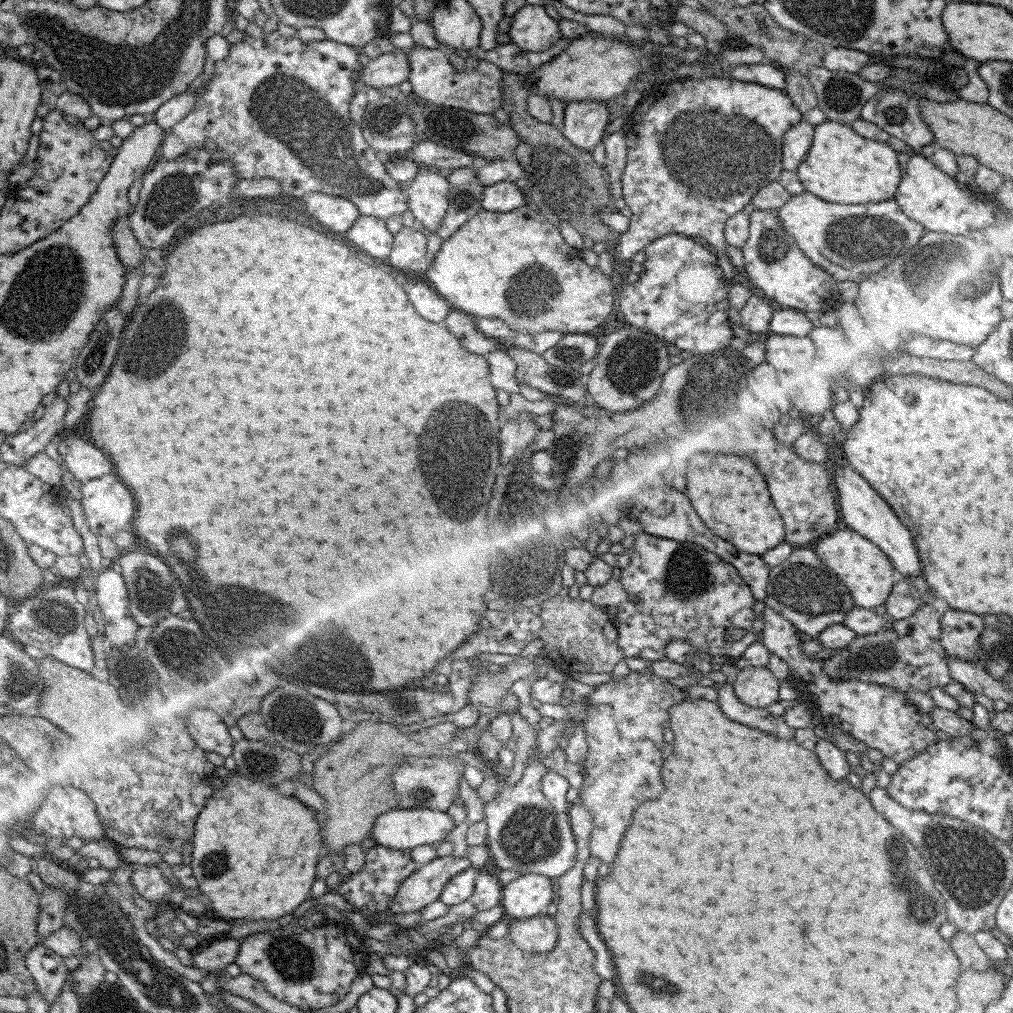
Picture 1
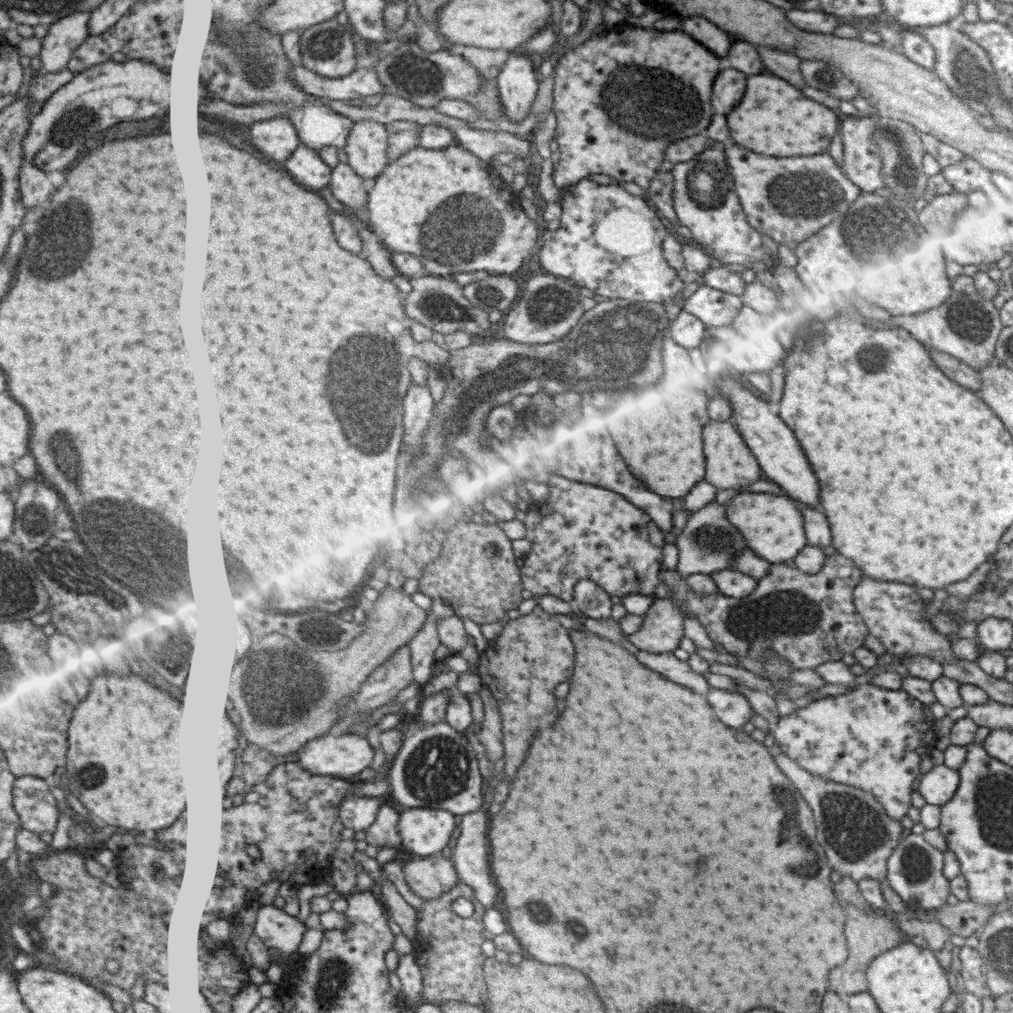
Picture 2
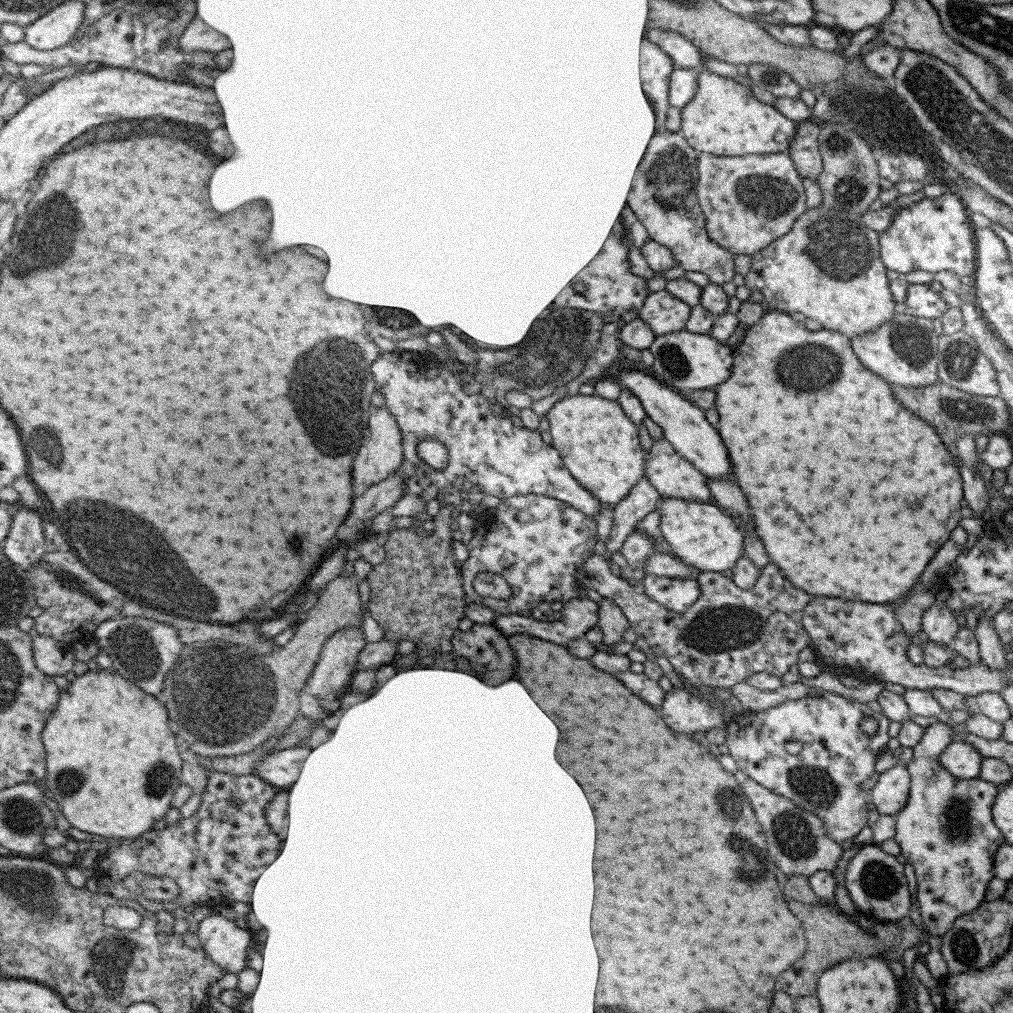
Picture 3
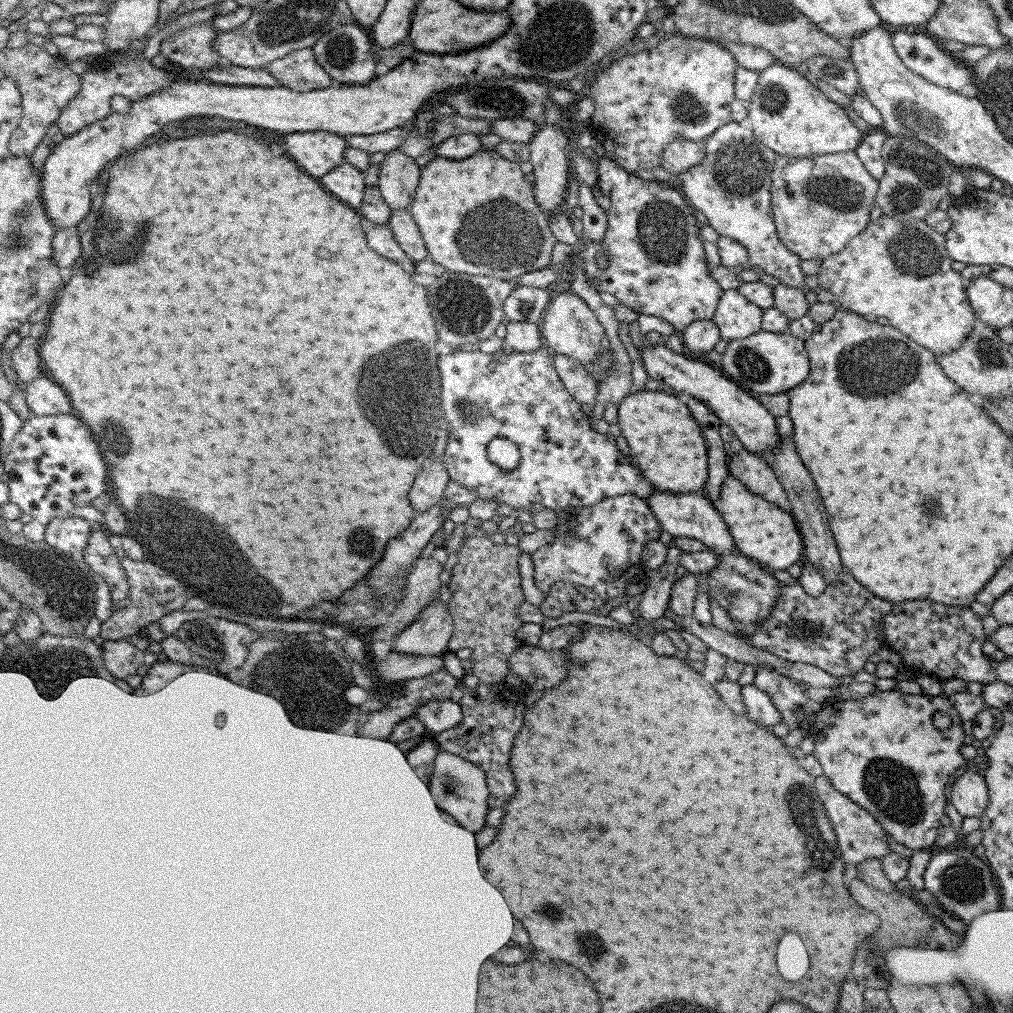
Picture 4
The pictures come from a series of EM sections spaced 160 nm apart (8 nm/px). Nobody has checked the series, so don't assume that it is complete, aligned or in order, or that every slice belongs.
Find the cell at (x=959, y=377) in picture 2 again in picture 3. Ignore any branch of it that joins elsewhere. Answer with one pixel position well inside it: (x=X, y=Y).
(x=952, y=414)

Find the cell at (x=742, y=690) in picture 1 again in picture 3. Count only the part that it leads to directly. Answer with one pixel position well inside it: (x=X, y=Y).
(x=611, y=621)

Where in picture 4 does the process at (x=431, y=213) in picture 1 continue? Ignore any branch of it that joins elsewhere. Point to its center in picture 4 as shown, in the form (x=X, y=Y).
(x=400, y=176)

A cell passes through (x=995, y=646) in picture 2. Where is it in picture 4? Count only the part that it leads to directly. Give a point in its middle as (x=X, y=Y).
(x=1010, y=609)

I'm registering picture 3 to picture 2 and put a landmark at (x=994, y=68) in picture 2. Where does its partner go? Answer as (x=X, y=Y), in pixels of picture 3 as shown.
(x=942, y=68)

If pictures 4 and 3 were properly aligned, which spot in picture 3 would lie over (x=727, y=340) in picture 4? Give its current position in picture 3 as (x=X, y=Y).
(x=658, y=342)

